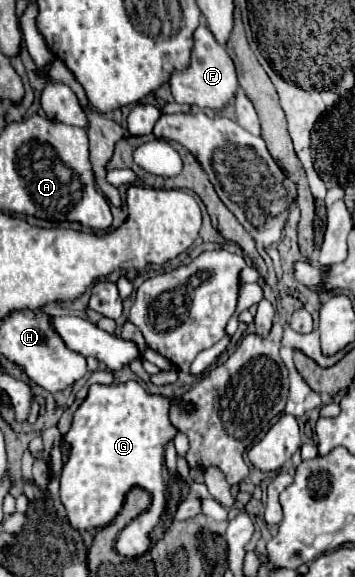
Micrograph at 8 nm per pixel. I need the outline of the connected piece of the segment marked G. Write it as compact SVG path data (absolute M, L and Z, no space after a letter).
M138 381L98 387L104 389L90 389L88 397L74 413L70 431L64 435L70 443L68 461L64 465L64 507L74 529L90 531L114 521L130 487L146 489L152 497L150 509L134 517L116 539L118 553L136 557L148 551L148 533L154 529L166 507L164 453L166 445L178 433L168 417L170 403L176 397L154 395Z

